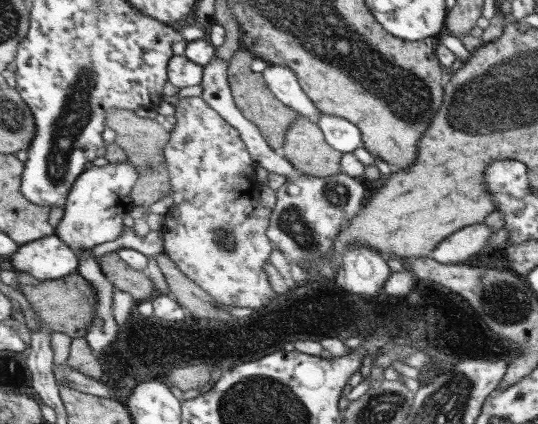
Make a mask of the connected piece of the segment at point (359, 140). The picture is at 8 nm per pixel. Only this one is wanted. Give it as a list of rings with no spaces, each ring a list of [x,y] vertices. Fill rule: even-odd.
[[[321,113],[318,124],[325,134],[325,140],[342,154],[353,153],[363,148],[363,137],[360,128],[342,116],[331,116]]]

